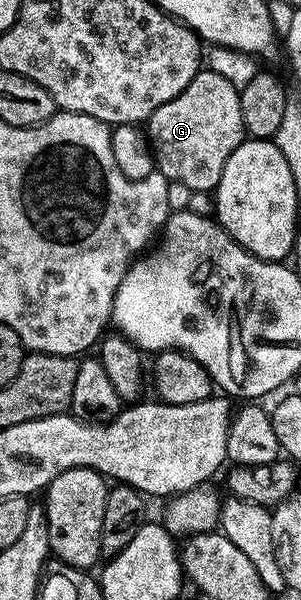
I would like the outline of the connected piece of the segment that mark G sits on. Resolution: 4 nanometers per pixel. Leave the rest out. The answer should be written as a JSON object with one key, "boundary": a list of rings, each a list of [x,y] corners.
{"boundary":[[[208,68],[198,70],[175,100],[155,108],[147,123],[147,139],[156,169],[170,182],[185,184],[193,191],[216,191],[231,152],[246,138],[240,89]]]}

